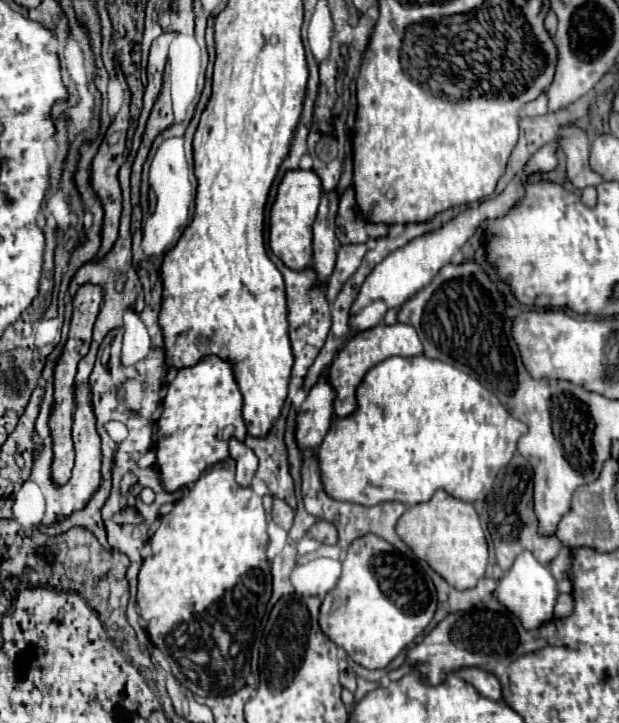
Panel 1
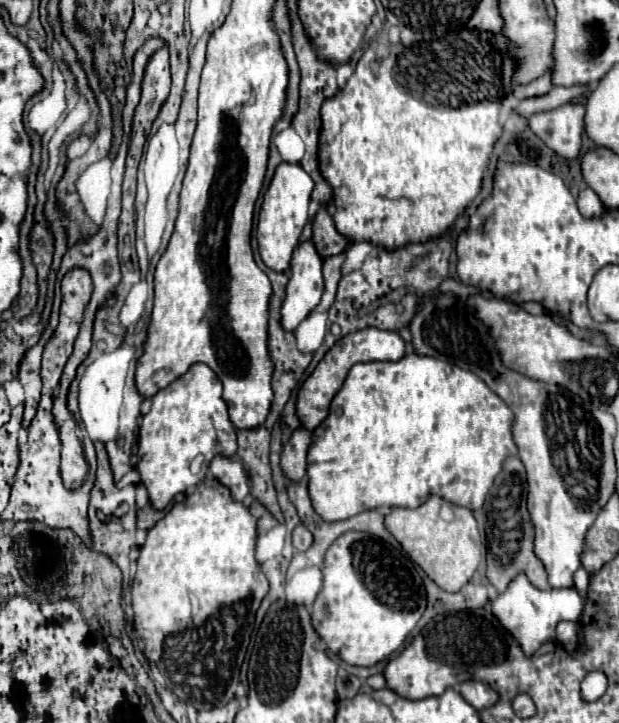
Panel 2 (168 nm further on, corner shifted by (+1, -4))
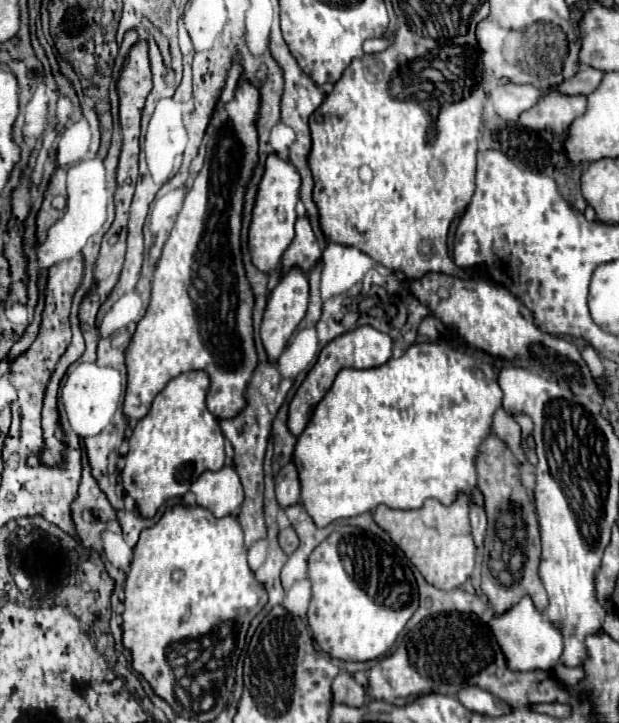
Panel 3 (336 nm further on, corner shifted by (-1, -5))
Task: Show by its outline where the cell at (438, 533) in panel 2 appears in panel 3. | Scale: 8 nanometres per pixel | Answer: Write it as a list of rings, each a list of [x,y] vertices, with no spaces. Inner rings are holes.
[[[459,493],[457,499],[445,507],[435,499],[427,499],[421,509],[397,511],[387,505],[379,505],[373,513],[375,523],[389,533],[393,543],[407,555],[407,559],[419,569],[419,573],[437,589],[449,591],[463,585],[475,567],[475,545],[469,525],[469,497]]]

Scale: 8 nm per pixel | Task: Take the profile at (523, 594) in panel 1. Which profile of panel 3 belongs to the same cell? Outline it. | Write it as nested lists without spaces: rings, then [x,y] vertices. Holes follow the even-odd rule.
[[[523,597],[515,607],[511,607],[503,615],[495,615],[489,623],[491,633],[495,635],[497,645],[501,647],[503,655],[507,657],[507,667],[515,671],[535,671],[555,669],[559,655],[563,651],[563,637],[557,627],[553,627],[541,611],[535,609],[529,597]]]

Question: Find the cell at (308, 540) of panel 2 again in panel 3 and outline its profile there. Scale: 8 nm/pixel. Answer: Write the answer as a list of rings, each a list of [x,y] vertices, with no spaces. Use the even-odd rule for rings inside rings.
[[[287,527],[287,529],[279,531],[279,547],[281,547],[287,555],[291,555],[291,553],[297,549],[297,545],[299,545],[299,537],[297,537],[297,533],[295,533],[293,527]]]

